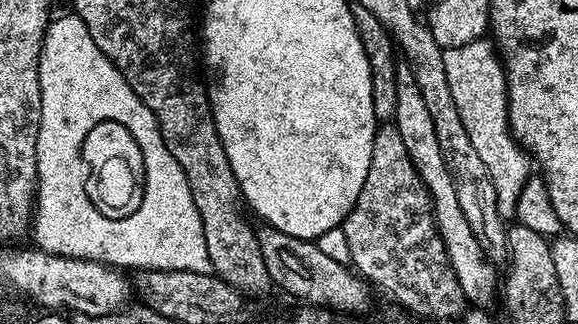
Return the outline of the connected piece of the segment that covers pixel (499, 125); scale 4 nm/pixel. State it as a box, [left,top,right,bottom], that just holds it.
[442,38,534,218]

